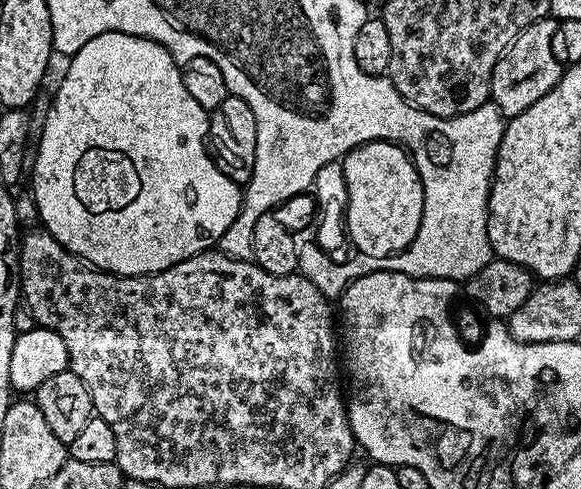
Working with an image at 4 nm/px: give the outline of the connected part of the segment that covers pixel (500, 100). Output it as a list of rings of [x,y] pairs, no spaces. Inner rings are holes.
[[[551,16],[543,17],[530,27],[523,29],[512,44],[500,54],[498,63],[492,72],[492,95],[490,100],[505,118],[511,119],[522,115],[526,107],[538,103],[546,91],[550,91],[558,83],[562,72],[562,65],[554,57],[551,43],[557,22]]]

